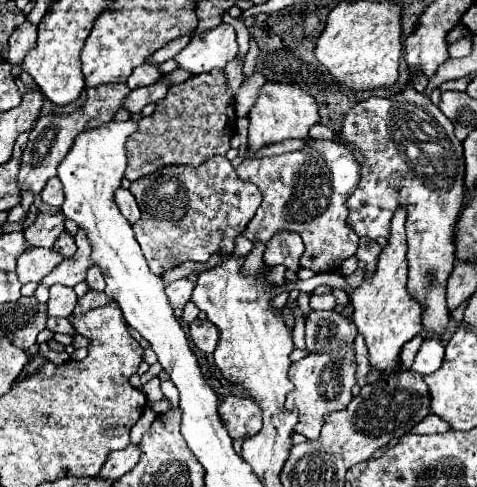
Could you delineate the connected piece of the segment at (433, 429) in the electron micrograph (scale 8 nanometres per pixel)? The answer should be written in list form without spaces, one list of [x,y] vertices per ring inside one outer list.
[[[427,415],[423,421],[419,421],[411,433],[417,433],[417,435],[431,435],[431,433],[445,433],[449,429],[449,425],[439,419],[437,415]]]

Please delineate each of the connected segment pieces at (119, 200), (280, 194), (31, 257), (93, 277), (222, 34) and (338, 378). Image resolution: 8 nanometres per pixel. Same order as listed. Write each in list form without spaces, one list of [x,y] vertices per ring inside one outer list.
[[[119,187],[117,191],[115,191],[115,203],[117,203],[117,207],[119,207],[119,211],[123,213],[123,217],[129,221],[129,223],[135,223],[137,219],[139,219],[139,207],[137,207],[137,203],[135,203],[135,197],[133,197],[133,193],[129,191],[129,189],[123,189],[123,187]]]
[[[307,139],[307,147],[301,151],[283,153],[277,157],[245,159],[235,171],[243,181],[255,183],[263,193],[261,207],[243,231],[243,237],[247,237],[251,243],[261,241],[267,245],[267,241],[271,241],[271,237],[281,229],[299,233],[305,243],[301,267],[315,273],[335,273],[347,257],[355,255],[359,237],[355,237],[347,225],[345,201],[351,191],[357,189],[361,175],[359,163],[347,147],[343,149],[343,145],[335,141]]]
[[[37,247],[37,249],[25,251],[17,259],[17,277],[21,279],[21,283],[27,283],[27,281],[39,283],[53,267],[59,265],[59,261],[63,261],[63,257],[59,257],[55,249]]]
[[[93,265],[89,271],[87,271],[87,279],[85,283],[89,285],[89,289],[93,291],[103,291],[105,289],[105,281],[103,281],[103,275],[101,275],[101,269],[97,265]]]
[[[227,23],[205,31],[195,33],[189,45],[175,55],[175,61],[181,69],[191,75],[209,73],[213,69],[225,69],[229,61],[237,55],[237,37],[235,29]]]
[[[349,349],[333,351],[333,353],[309,353],[299,359],[289,369],[289,381],[295,385],[291,393],[287,393],[285,407],[287,411],[299,411],[299,423],[295,425],[295,433],[305,435],[307,439],[319,439],[323,429],[323,417],[333,411],[341,411],[353,399],[351,387],[355,385],[355,367],[353,353]]]

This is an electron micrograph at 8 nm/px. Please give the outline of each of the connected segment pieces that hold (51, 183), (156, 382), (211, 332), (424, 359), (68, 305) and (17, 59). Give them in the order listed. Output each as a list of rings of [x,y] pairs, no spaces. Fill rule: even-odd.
[[[51,177],[49,181],[47,181],[47,185],[45,185],[45,189],[41,191],[41,199],[43,199],[43,203],[47,203],[47,205],[51,205],[51,207],[61,207],[61,203],[63,203],[63,187],[61,187],[61,181],[57,179],[57,177]]]
[[[154,376],[148,383],[143,386],[142,391],[145,393],[147,400],[151,403],[161,400],[164,395],[161,392],[161,380],[159,376]]]
[[[195,319],[189,325],[189,335],[193,339],[193,343],[203,351],[203,353],[213,353],[219,341],[219,331],[215,329],[215,325],[211,325],[211,321],[207,319]]]
[[[425,339],[415,357],[415,363],[411,365],[411,371],[419,375],[435,373],[443,363],[443,353],[445,353],[445,347],[441,345],[439,339]]]
[[[55,285],[49,291],[51,291],[51,297],[47,301],[49,317],[69,317],[75,309],[75,303],[77,303],[75,291],[65,285]]]
[[[25,21],[21,27],[15,29],[15,33],[9,39],[7,63],[19,65],[23,61],[23,57],[35,47],[35,41],[37,41],[37,25]]]

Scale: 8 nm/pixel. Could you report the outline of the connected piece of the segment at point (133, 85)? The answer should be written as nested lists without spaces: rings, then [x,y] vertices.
[[[143,63],[141,67],[133,69],[131,77],[127,79],[127,85],[129,89],[137,89],[137,87],[145,87],[145,85],[153,85],[157,79],[161,77],[157,65],[149,65],[149,63]]]

